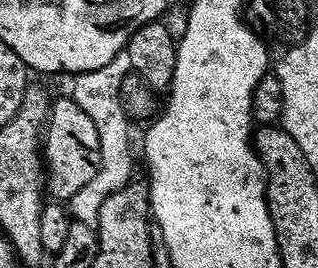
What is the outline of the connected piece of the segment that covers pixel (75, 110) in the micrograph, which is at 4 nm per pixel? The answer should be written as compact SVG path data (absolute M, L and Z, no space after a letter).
M73 99L56 100L45 125L46 192L50 196L52 193L56 202L70 203L95 177L100 161L99 136L89 117L77 107Z

